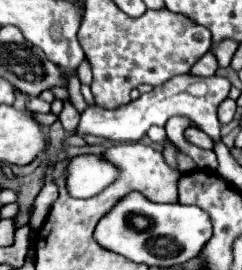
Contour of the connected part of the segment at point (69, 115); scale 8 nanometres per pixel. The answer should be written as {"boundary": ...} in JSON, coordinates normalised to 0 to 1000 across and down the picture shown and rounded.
{"boundary":[[[264,370],[264,407],[256,407],[256,422],[248,422],[240,437],[248,437],[248,452],[256,452],[264,481],[298,489],[298,481],[314,474],[322,444],[331,444],[331,415],[306,400],[298,370]]]}

